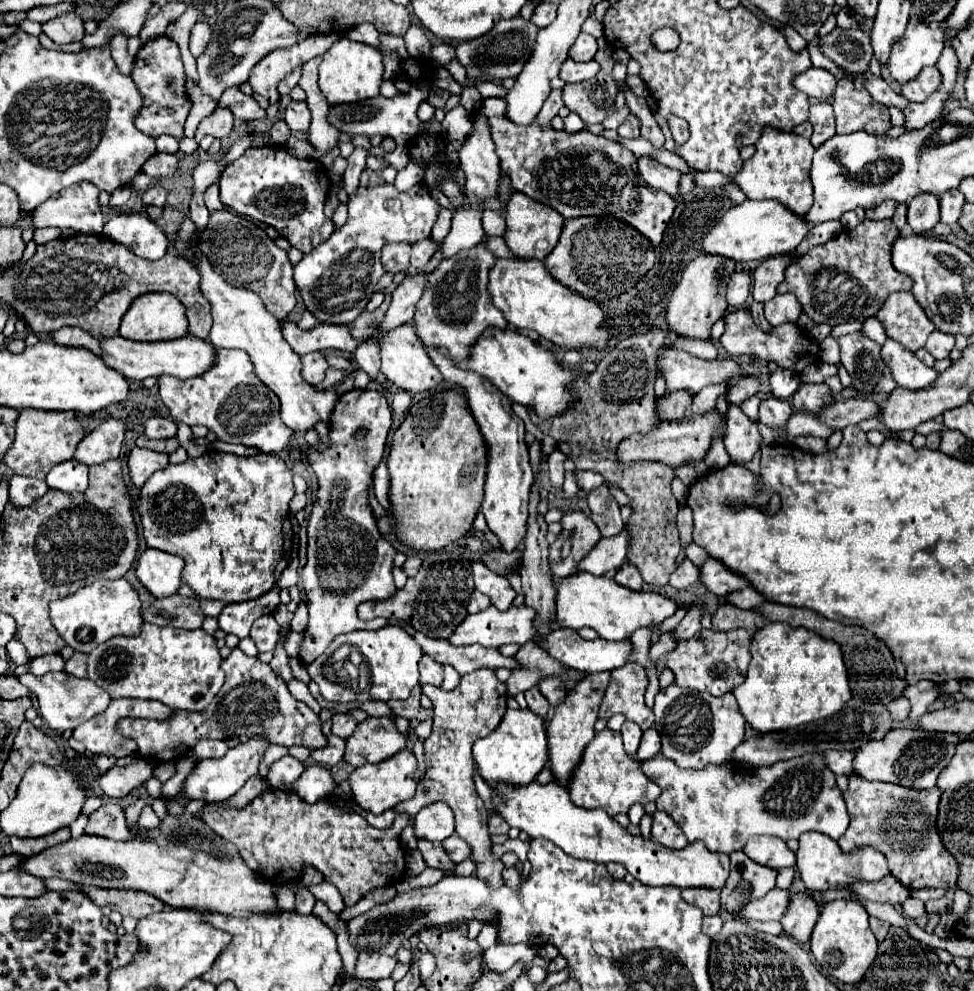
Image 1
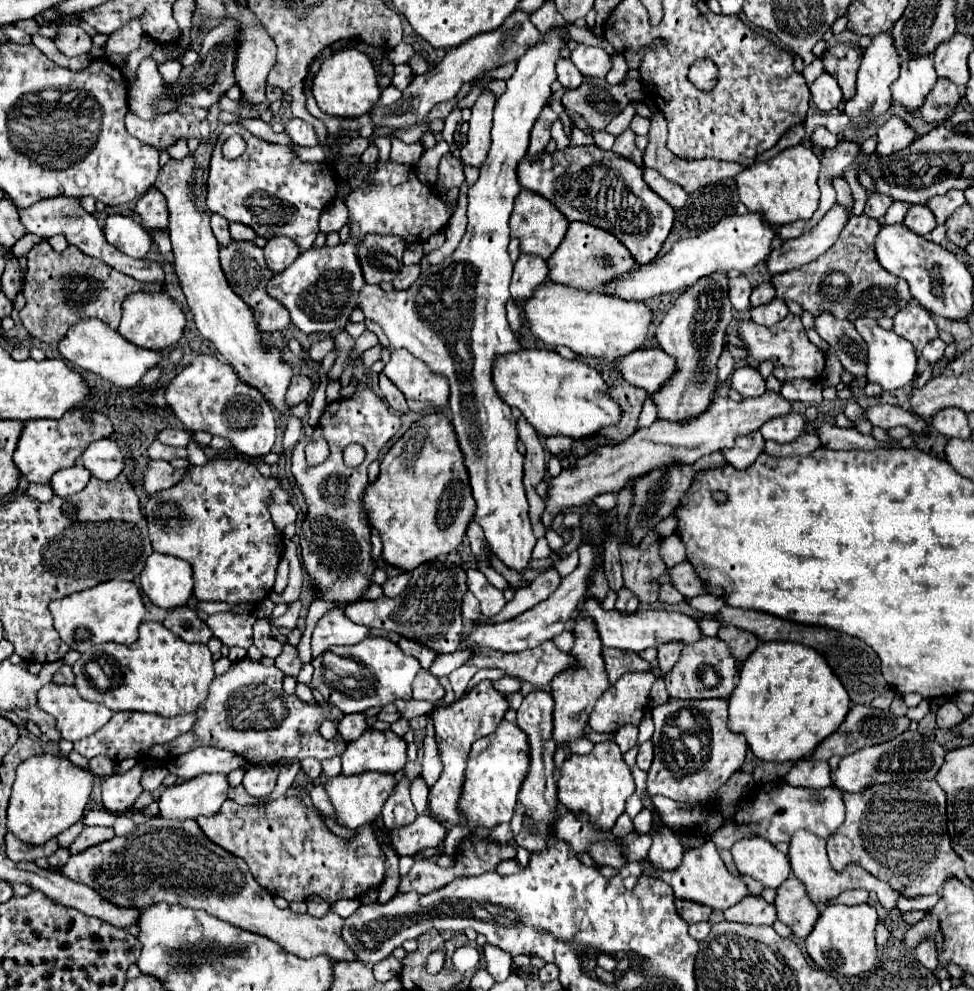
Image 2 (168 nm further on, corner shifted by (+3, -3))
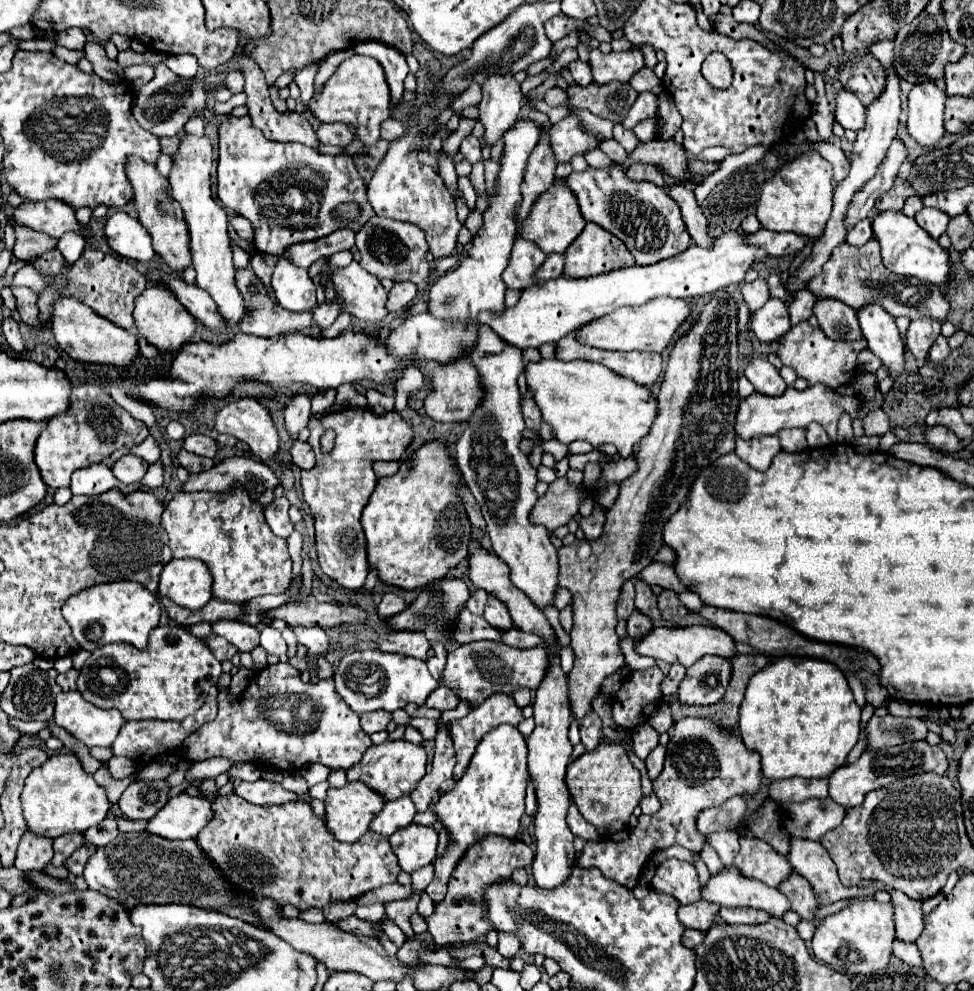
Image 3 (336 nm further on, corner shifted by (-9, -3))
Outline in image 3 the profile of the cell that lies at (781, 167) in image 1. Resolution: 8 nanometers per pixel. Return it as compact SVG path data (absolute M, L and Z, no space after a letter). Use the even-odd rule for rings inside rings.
M808 150L796 160L786 162L762 188L760 204L756 210L762 228L772 232L794 232L806 238L822 236L826 220L830 216L832 178L834 172L830 168L830 162L822 160L822 156L818 156L814 150Z

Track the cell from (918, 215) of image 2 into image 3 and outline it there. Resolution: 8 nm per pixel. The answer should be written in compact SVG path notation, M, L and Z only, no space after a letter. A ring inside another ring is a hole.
M922 208L914 218L934 240L938 240L946 232L946 226L950 222L950 218L936 208Z

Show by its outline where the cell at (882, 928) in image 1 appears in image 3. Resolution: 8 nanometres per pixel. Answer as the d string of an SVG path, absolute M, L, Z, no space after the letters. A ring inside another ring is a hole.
M900 940L893 941L893 954L898 956L902 962L920 968L922 966L922 956L920 950L914 944L902 944Z

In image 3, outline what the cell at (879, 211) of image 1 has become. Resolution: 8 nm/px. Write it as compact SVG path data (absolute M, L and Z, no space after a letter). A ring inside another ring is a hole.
M894 190L886 192L878 202L876 202L876 210L878 212L886 212L886 210L902 210L904 206L904 196L898 196Z

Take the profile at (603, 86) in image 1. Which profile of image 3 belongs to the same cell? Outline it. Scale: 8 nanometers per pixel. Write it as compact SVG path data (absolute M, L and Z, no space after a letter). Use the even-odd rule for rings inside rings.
M592 82L590 86L578 86L572 84L566 90L568 104L572 108L584 108L600 118L608 118L614 124L622 122L626 118L626 112L632 108L638 92L630 84L618 82L616 86L598 86Z

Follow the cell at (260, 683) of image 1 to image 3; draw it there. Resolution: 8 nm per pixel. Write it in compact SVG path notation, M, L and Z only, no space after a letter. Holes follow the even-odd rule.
M278 662L274 666L266 666L258 676L254 676L244 690L242 698L236 704L230 704L228 690L218 694L218 716L198 728L182 748L182 756L188 760L208 760L214 756L224 756L234 762L252 762L266 770L282 770L292 772L300 770L306 764L324 764L330 770L348 770L354 766L366 748L372 746L370 736L360 728L360 718L352 712L346 702L338 696L334 688L334 680L320 680L318 684L304 684L296 668L286 662Z

